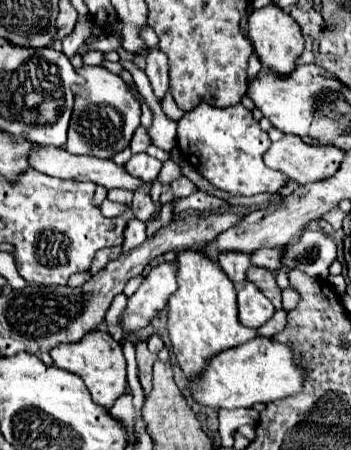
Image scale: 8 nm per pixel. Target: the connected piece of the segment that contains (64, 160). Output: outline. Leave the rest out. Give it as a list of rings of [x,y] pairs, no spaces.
[[[31,143],[31,151],[29,151],[29,157],[27,157],[29,165],[45,175],[53,175],[53,177],[59,177],[59,179],[77,179],[77,181],[93,181],[93,183],[99,183],[107,189],[115,189],[115,187],[121,187],[121,189],[131,189],[135,191],[141,181],[131,177],[121,165],[109,161],[109,159],[97,159],[97,157],[91,157],[91,155],[71,155],[69,151],[65,151],[63,147],[53,147],[53,145],[39,145],[39,143]]]

